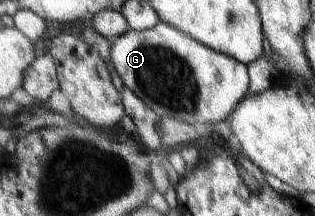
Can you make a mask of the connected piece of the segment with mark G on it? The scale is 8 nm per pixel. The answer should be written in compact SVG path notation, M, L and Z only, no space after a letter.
M158 22L147 30L127 31L125 34L111 37L109 46L111 46L109 50L111 64L121 78L123 86L129 88L160 117L175 118L190 125L199 122L216 124L225 121L233 112L235 105L249 93L250 78L246 64L235 60L232 56L225 56L212 48L207 48L201 42L193 40L191 36L179 32L177 28L164 22Z

